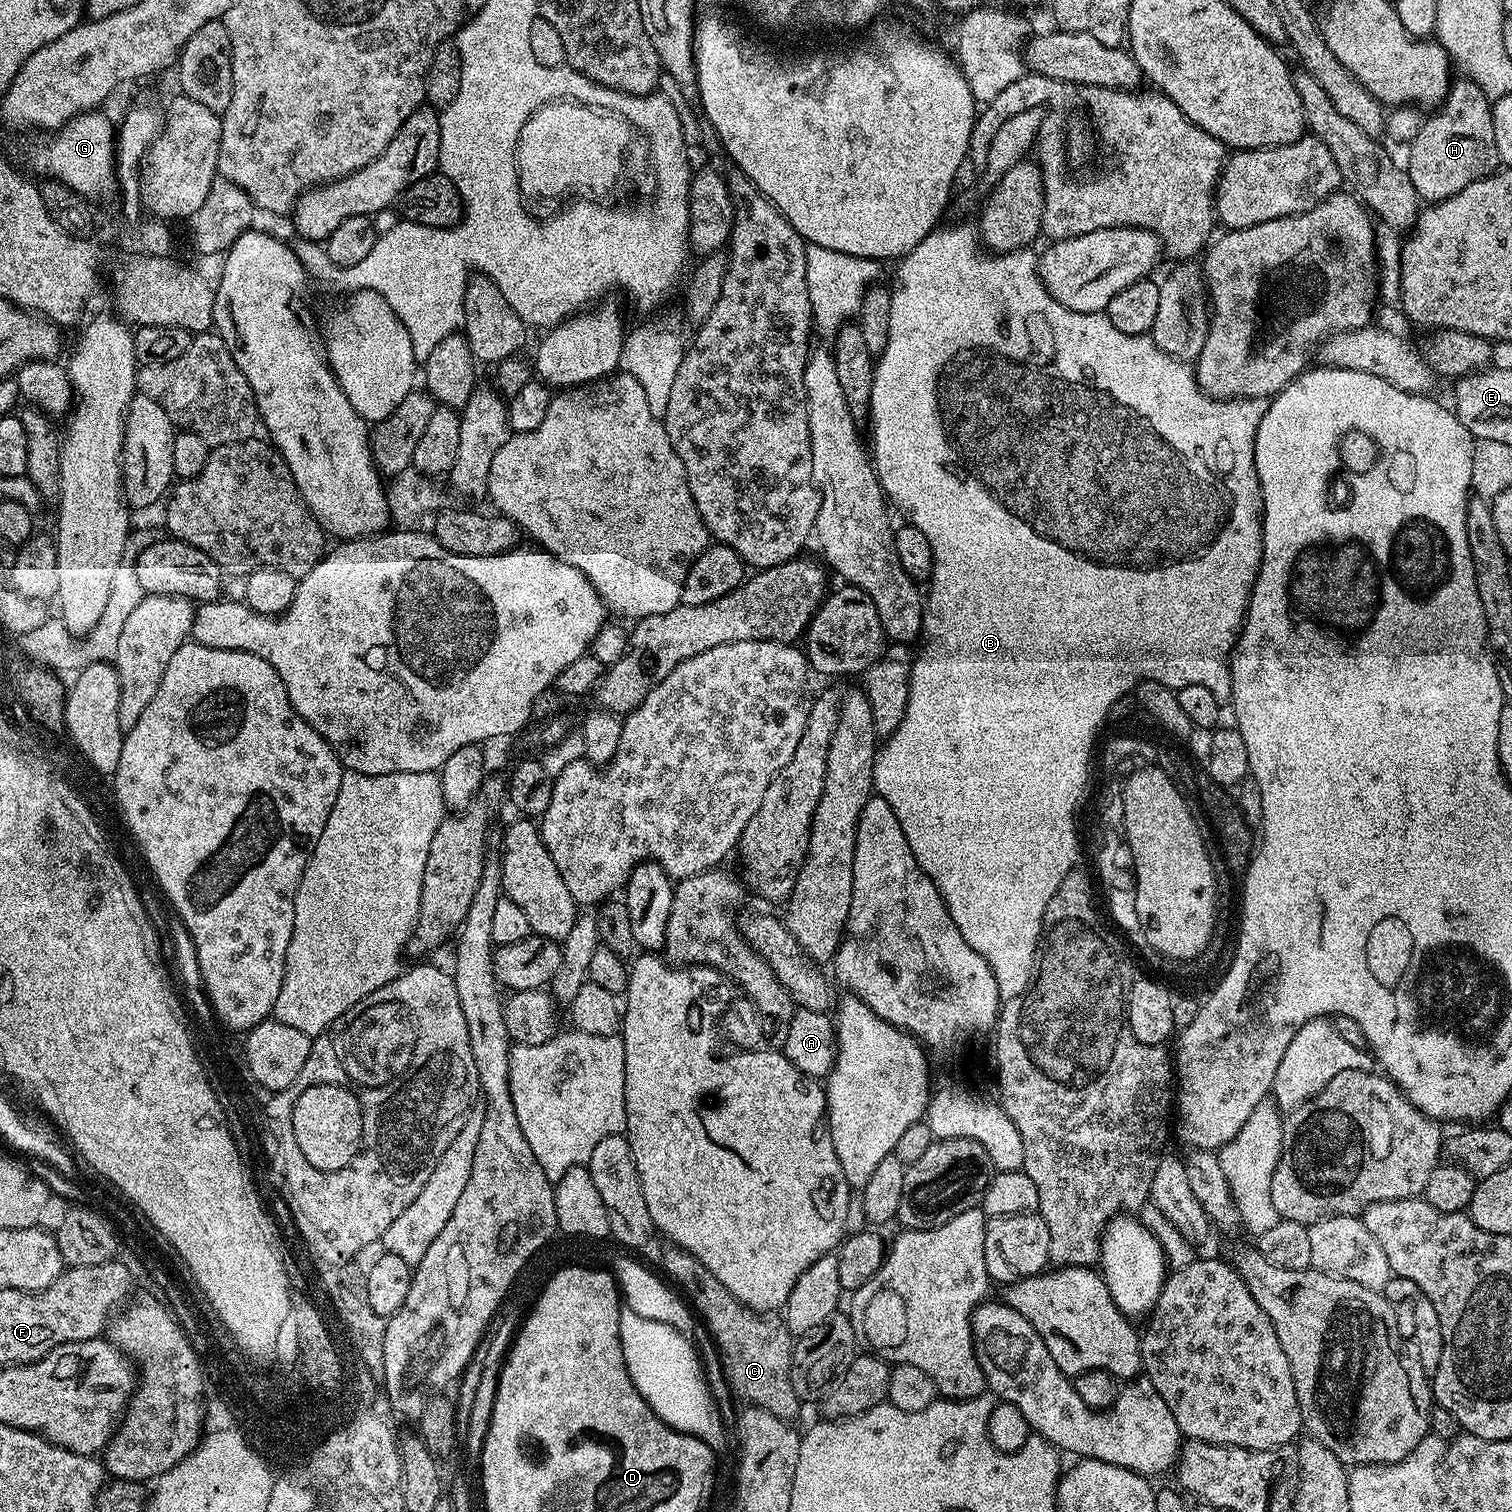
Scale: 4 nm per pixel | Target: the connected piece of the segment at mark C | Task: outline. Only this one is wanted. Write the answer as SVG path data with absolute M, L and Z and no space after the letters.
M668 1246L664 1252L664 1272L663 1275L677 1289L682 1290L683 1295L690 1301L695 1315L701 1321L704 1319L704 1324L708 1327L713 1342L716 1343L716 1352L720 1355L720 1368L724 1371L729 1386L751 1407L761 1408L778 1418L791 1421L792 1415L802 1407L802 1401L796 1396L791 1385L790 1368L794 1336L789 1332L783 1319L776 1314L755 1312L747 1304L738 1302L738 1298L734 1298L734 1294L730 1294L730 1290L726 1290L726 1286L722 1286L722 1282L718 1282L718 1278L714 1278L710 1270L706 1270L706 1266L702 1266L702 1262L698 1262L694 1254L690 1254L684 1248Z

